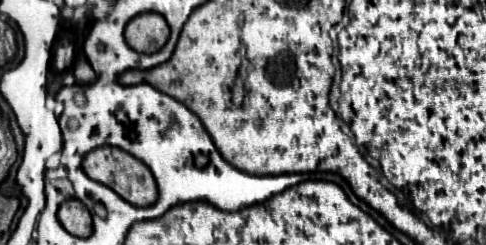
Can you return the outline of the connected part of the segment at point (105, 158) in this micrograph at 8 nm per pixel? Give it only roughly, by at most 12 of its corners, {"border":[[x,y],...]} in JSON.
{"border":[[118,147],[92,149],[86,175],[132,205],[158,199],[152,171]]}

